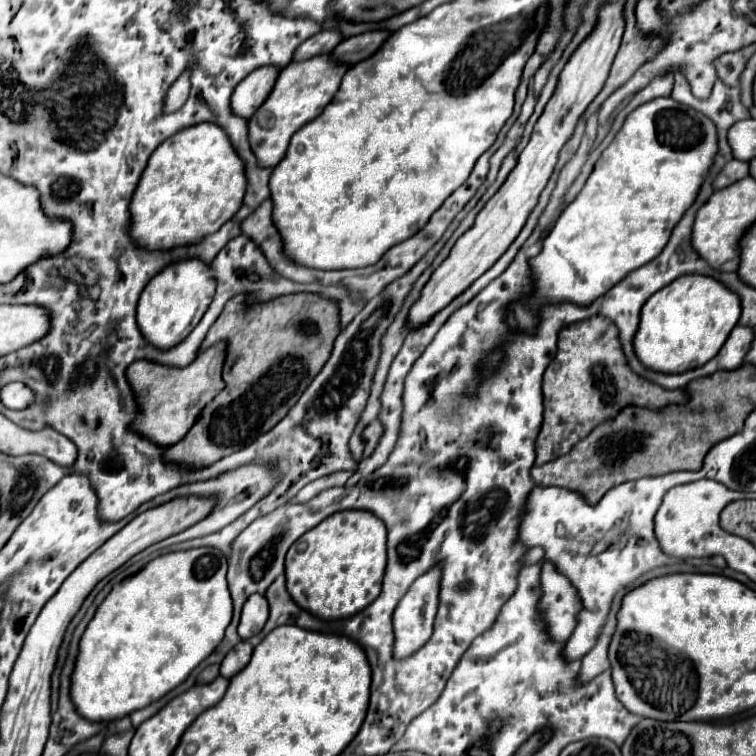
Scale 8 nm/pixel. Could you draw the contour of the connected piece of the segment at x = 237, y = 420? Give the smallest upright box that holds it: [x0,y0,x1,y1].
[165,292,339,468]

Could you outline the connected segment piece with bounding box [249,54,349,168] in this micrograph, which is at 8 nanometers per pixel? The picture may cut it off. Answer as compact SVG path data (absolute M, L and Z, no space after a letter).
M321 54L319 58L309 58L307 62L291 62L281 70L273 92L249 118L249 142L261 166L277 166L283 160L291 136L323 112L339 90L341 78L347 70L349 64L339 62L333 54Z

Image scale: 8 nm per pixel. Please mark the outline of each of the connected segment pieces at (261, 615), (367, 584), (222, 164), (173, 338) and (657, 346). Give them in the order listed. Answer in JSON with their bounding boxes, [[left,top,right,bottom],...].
[[239,594,269,640],[285,510,387,620],[131,122,247,250],[137,258,217,348],[635,274,741,374]]

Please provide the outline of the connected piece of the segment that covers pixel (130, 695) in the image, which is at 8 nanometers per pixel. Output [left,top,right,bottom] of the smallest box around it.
[71,546,233,722]

